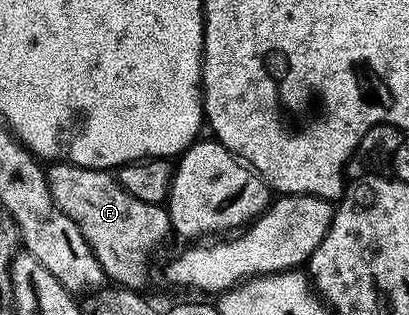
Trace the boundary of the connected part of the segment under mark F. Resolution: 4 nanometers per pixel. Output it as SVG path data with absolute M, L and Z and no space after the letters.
M55 162L47 165L45 172L50 195L56 208L60 208L60 212L64 212L64 216L68 216L68 220L72 220L76 228L80 228L80 236L88 240L88 248L92 248L107 279L119 287L141 291L146 277L150 274L150 257L153 256L154 249L172 234L170 215L167 214L165 205L148 204L144 200L136 200L136 196L128 196L128 192L124 192L117 177L105 170L74 166L71 162Z

